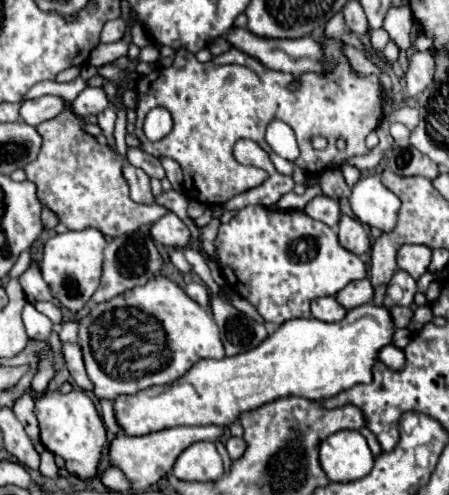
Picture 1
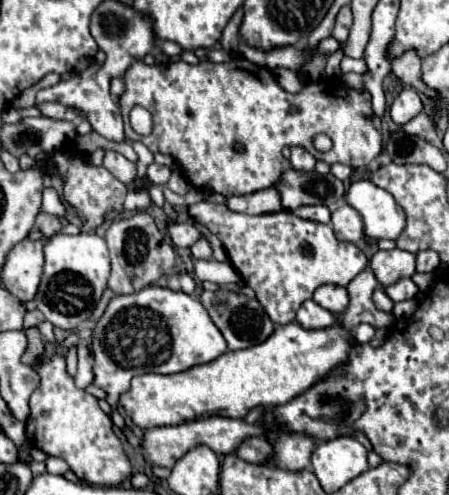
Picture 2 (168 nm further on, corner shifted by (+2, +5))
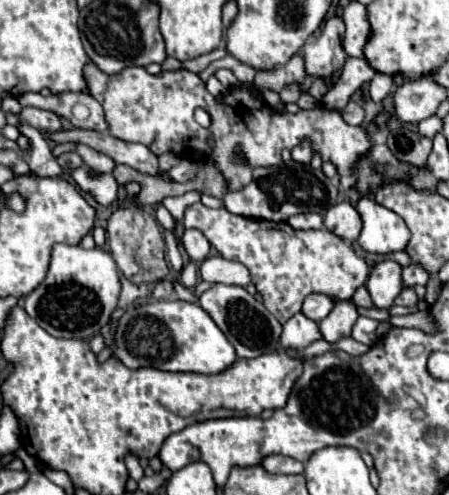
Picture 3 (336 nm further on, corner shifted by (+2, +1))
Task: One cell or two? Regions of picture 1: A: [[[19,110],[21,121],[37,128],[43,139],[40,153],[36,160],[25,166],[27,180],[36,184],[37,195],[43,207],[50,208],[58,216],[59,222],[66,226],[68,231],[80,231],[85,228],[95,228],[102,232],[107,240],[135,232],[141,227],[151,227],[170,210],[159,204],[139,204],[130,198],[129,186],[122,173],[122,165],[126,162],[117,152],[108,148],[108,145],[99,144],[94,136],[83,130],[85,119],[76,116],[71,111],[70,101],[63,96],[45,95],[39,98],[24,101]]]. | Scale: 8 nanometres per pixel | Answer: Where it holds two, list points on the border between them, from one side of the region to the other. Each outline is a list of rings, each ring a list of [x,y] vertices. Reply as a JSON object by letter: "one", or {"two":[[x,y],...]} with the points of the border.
{"A":{"two":[[69,104],[54,117],[44,120],[35,126]]}}

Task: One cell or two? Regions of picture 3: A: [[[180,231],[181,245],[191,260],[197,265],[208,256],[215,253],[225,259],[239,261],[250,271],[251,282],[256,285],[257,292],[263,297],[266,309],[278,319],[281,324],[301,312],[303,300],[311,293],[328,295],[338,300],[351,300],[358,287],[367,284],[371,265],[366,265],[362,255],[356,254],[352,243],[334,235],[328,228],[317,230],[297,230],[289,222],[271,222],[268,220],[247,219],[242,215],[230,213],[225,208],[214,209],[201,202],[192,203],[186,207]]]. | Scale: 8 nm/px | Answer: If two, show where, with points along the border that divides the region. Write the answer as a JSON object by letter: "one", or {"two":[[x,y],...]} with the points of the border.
{"A":{"two":[[182,229],[197,228],[205,236],[212,249]]}}

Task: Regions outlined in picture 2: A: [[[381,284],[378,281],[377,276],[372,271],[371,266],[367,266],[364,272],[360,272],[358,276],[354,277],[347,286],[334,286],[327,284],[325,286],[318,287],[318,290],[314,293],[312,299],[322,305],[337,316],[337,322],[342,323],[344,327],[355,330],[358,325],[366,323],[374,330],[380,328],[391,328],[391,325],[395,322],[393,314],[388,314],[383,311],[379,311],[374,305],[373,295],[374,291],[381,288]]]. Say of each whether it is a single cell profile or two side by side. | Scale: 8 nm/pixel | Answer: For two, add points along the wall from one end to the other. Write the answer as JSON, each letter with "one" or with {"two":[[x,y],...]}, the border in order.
{"A":{"two":[[347,286],[349,303],[342,314],[337,316]]}}

